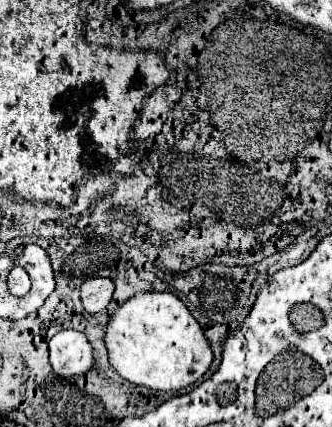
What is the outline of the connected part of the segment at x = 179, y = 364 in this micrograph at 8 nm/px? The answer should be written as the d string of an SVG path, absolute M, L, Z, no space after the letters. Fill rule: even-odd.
M141 291L129 297L125 303L117 305L109 315L103 341L109 351L109 363L121 377L155 391L179 391L193 385L213 361L213 353L209 341L203 335L203 329L199 327L187 305L169 291Z

